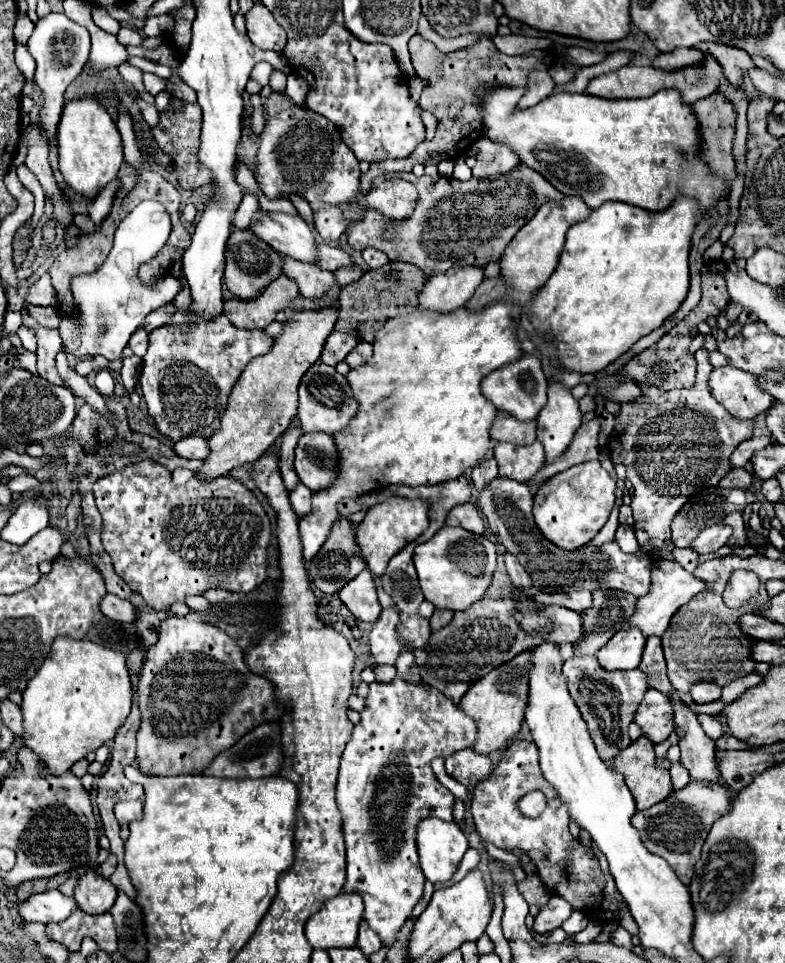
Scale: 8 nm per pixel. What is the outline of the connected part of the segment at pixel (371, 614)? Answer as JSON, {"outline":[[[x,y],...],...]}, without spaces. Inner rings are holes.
{"outline":[[[366,569],[360,573],[356,579],[352,579],[340,593],[340,599],[348,605],[352,615],[360,621],[374,623],[380,617],[380,603],[378,603],[378,593],[376,585],[372,579],[372,573]]]}

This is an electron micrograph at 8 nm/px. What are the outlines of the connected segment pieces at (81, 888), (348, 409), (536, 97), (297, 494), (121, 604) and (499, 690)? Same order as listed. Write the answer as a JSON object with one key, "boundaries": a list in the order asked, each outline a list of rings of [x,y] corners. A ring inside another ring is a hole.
{"boundaries":[[[[94,869],[86,871],[78,879],[78,885],[74,889],[74,899],[78,907],[92,915],[110,911],[116,895],[118,895],[116,887],[108,879],[104,879],[100,873],[96,873]]],[[[316,361],[308,373],[304,373],[300,383],[300,407],[298,407],[298,419],[306,433],[310,431],[322,431],[328,435],[334,435],[342,431],[348,421],[356,415],[358,403],[352,395],[352,389],[344,375],[340,375],[334,367],[324,365],[322,361]]],[[[530,71],[528,73],[528,83],[526,83],[526,93],[522,95],[518,107],[532,107],[546,99],[554,89],[554,81],[546,71]]],[[[298,483],[292,491],[290,491],[290,503],[292,509],[298,513],[298,517],[304,517],[310,513],[310,495],[312,491],[308,491],[308,487],[304,487],[302,483]]],[[[106,595],[102,601],[100,601],[100,611],[114,619],[114,621],[122,621],[122,623],[132,623],[136,619],[136,609],[132,603],[128,603],[126,599],[120,599],[116,595]]],[[[524,651],[518,657],[514,657],[510,663],[504,663],[504,665],[492,669],[486,677],[476,681],[466,691],[462,701],[458,703],[458,707],[466,715],[472,715],[472,719],[476,719],[478,735],[476,735],[476,743],[472,745],[472,749],[476,753],[490,755],[492,751],[498,751],[498,749],[506,747],[508,741],[520,731],[520,725],[524,721],[524,709],[526,709],[526,703],[528,703],[530,655],[532,655],[530,651]]]]}

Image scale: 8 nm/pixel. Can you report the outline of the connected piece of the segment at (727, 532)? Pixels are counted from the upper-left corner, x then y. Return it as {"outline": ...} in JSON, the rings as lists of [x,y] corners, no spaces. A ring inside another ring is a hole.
{"outline":[[[714,525],[714,527],[708,527],[704,531],[700,531],[700,535],[692,541],[690,549],[698,555],[710,555],[710,553],[716,553],[724,543],[726,539],[732,535],[732,529],[730,527],[722,527],[722,525]]]}

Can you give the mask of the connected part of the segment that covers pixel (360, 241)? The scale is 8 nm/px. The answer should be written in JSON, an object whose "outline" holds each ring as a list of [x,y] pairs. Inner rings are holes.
{"outline":[[[518,163],[510,173],[488,179],[472,177],[468,181],[458,181],[440,175],[416,177],[414,173],[386,173],[384,177],[378,177],[374,185],[390,177],[408,179],[418,187],[420,199],[414,215],[402,223],[394,223],[368,209],[360,221],[354,221],[352,227],[348,227],[348,243],[356,251],[374,247],[384,251],[390,261],[406,261],[422,267],[426,277],[444,273],[454,265],[486,267],[488,263],[498,261],[512,237],[536,215],[544,203],[562,199],[558,189],[554,189],[538,171],[532,171],[522,163]],[[386,225],[394,225],[394,237],[388,241],[380,237]]]}

